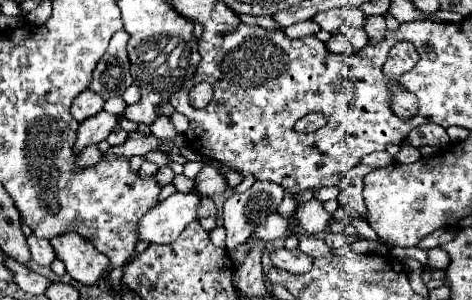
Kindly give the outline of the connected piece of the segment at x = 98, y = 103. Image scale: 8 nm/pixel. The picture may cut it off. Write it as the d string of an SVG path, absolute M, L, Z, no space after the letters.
M86 89L86 91L82 91L82 93L74 99L70 111L72 111L74 119L82 123L84 119L88 119L88 117L100 113L102 107L104 107L104 99L102 99L98 93Z

